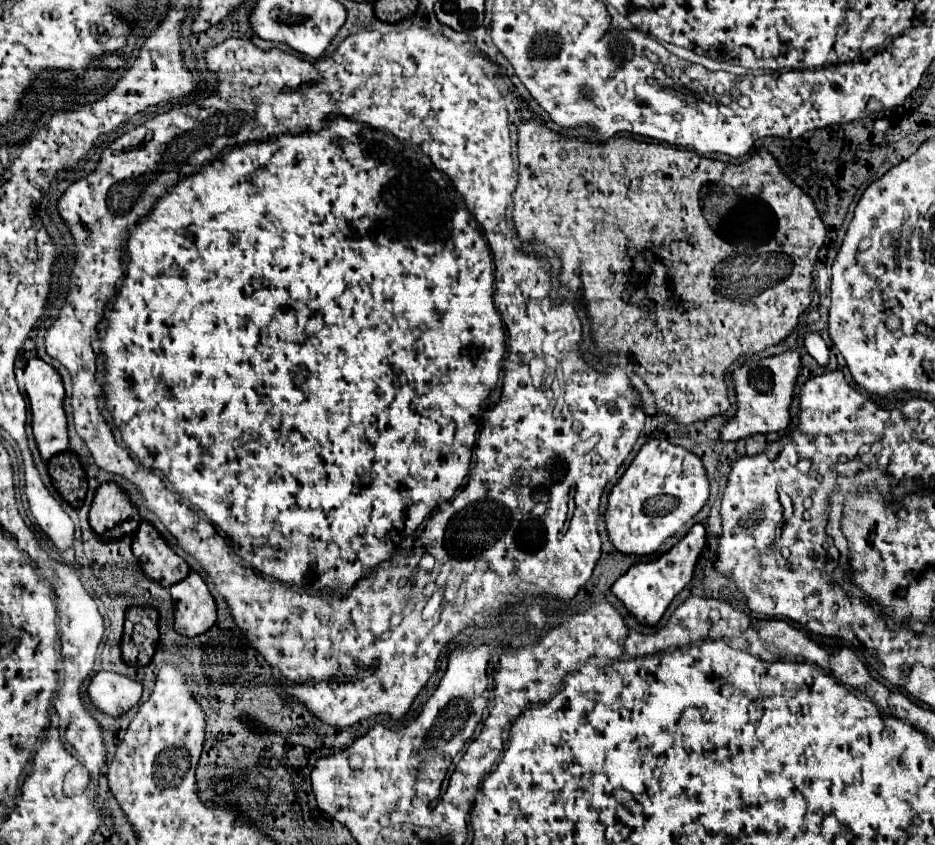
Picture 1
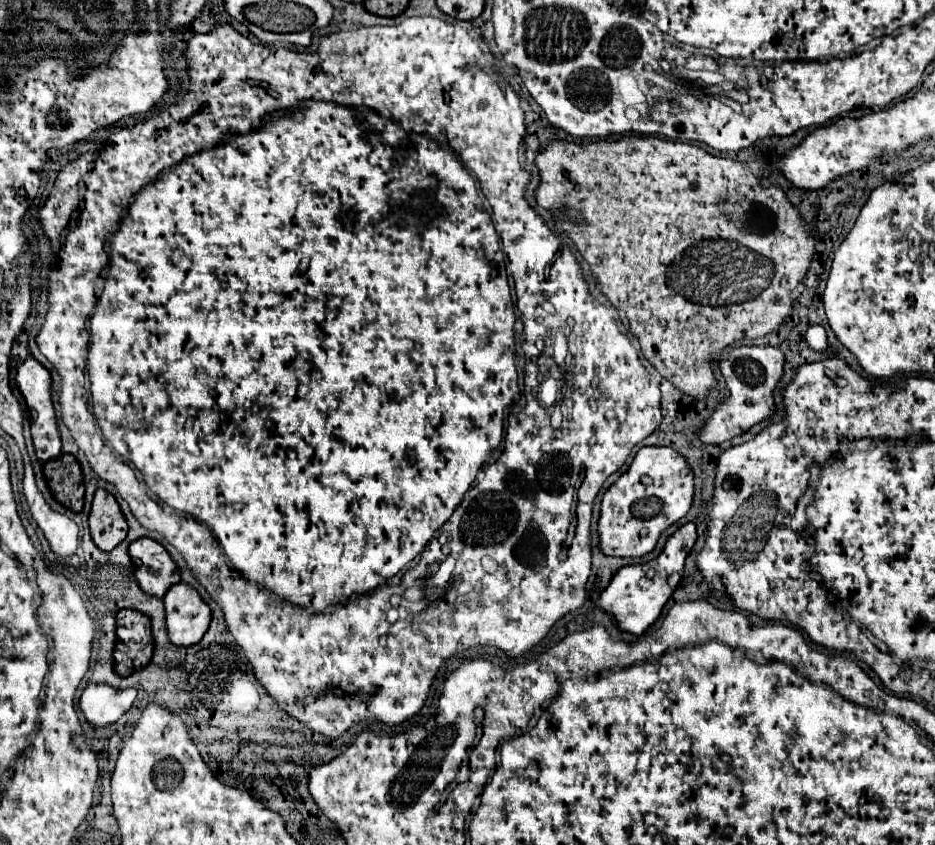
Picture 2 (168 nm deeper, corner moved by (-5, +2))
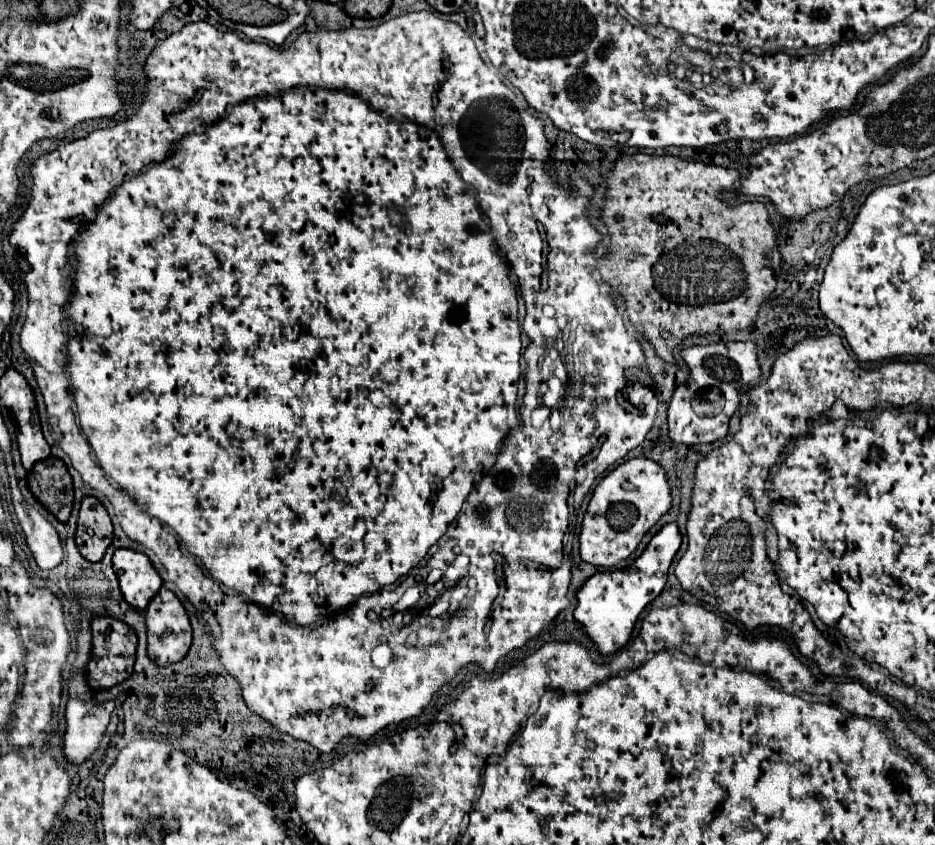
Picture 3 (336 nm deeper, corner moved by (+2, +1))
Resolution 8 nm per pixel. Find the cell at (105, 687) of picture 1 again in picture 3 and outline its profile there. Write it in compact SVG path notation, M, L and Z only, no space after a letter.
M70 699L66 705L66 737L64 755L72 763L82 763L98 747L110 713L114 711L114 701L82 701Z

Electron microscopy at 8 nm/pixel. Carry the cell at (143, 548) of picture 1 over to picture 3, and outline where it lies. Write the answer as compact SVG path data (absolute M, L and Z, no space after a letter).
M116 549L114 551L114 571L118 571L120 589L124 599L144 611L150 599L160 591L162 579L156 573L148 555L132 549Z

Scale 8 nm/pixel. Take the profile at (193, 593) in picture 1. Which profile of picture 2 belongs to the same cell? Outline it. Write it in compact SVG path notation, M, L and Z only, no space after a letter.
M179 582L167 590L163 602L169 642L175 646L197 644L211 622L211 610L201 600L199 592Z

